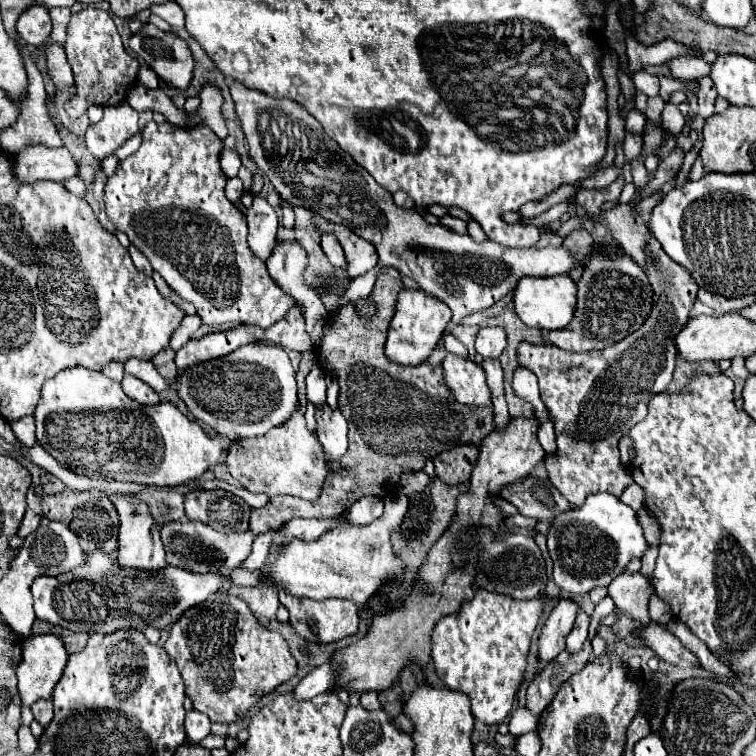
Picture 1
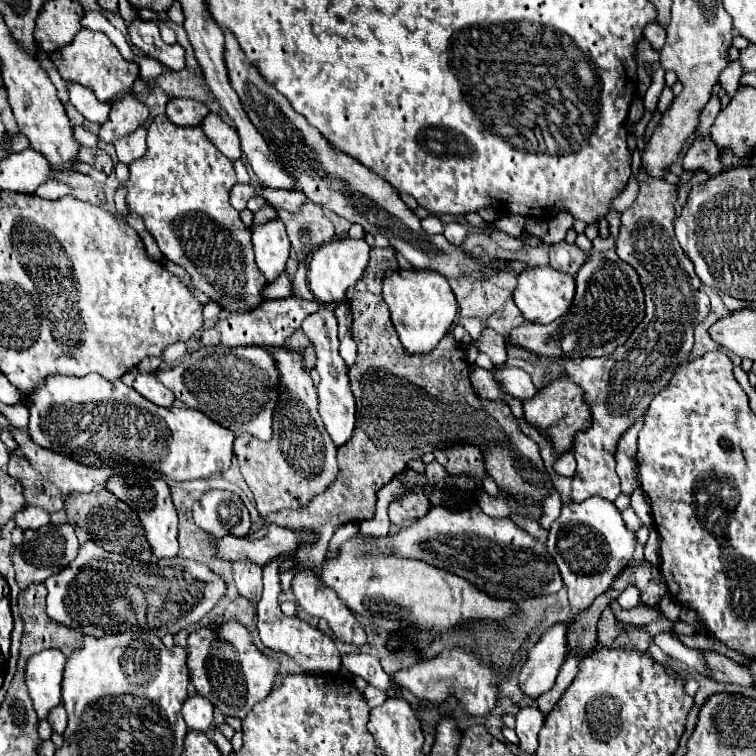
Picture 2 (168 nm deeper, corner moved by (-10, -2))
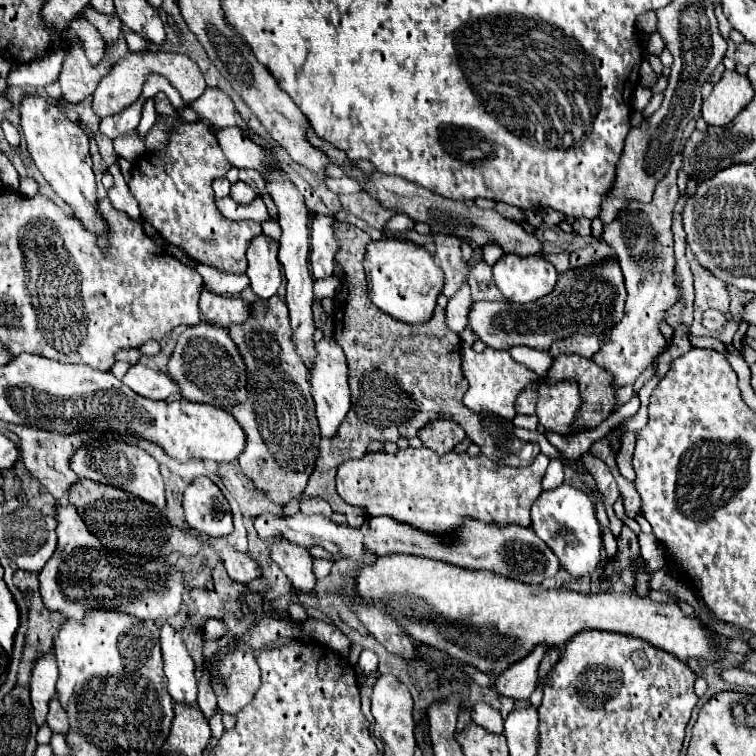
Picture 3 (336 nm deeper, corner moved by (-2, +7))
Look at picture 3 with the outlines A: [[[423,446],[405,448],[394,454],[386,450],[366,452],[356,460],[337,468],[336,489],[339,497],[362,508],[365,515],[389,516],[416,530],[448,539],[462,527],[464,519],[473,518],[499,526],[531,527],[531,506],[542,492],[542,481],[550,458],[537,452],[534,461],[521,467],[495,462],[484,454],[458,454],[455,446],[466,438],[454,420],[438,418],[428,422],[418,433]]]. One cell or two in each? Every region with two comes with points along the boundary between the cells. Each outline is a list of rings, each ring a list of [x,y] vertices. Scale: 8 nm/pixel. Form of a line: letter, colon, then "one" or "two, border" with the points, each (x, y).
A: two, border (423, 446), (440, 454), (452, 451)

